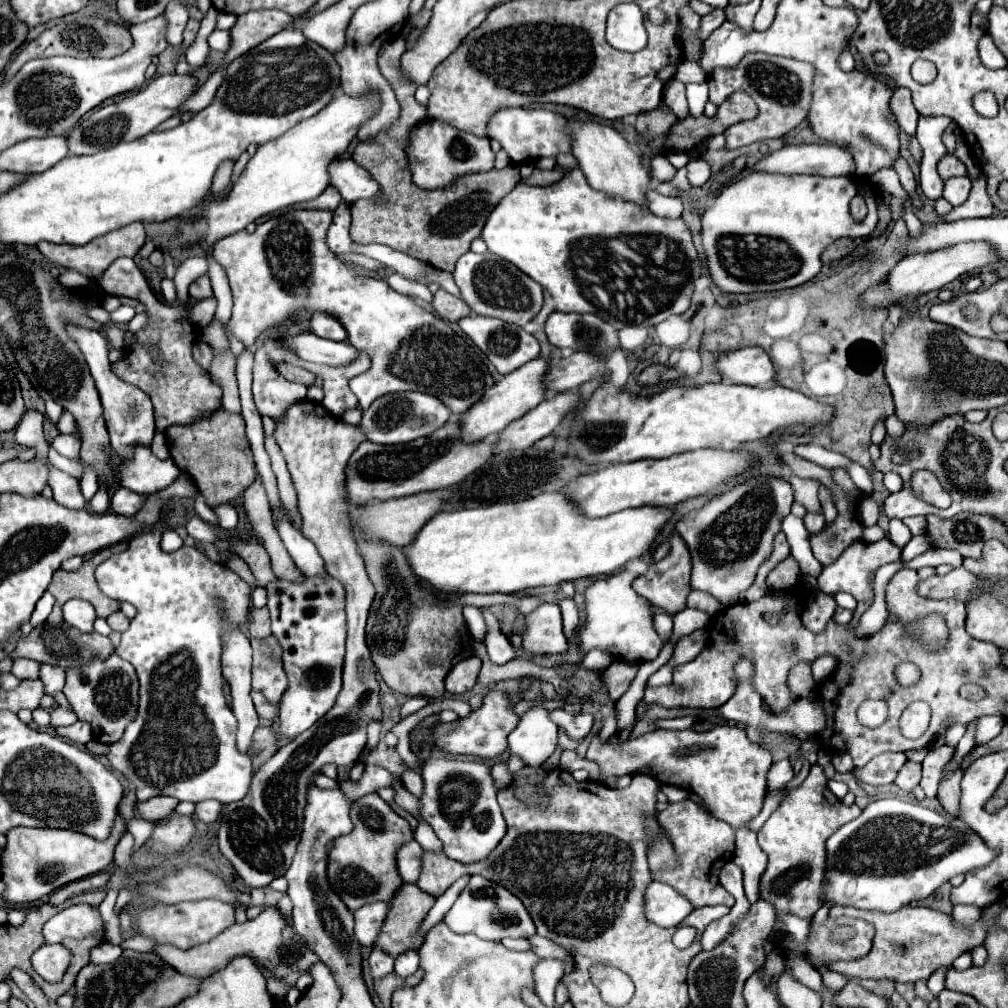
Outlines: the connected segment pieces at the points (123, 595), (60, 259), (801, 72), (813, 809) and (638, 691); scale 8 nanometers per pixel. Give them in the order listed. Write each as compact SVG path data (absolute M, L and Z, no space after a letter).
M166 502L162 508L162 522L134 534L128 540L128 548L110 556L96 568L96 580L106 596L116 596L136 606L138 614L130 620L130 628L122 634L122 642L116 654L128 660L140 680L138 718L126 728L124 736L110 744L104 758L110 768L124 774L136 786L138 802L146 802L154 796L172 796L176 800L202 802L214 798L222 804L238 802L246 796L252 780L252 762L236 748L236 718L228 708L222 694L222 670L220 670L220 612L216 598L228 608L228 618L234 626L246 622L250 608L250 586L232 570L208 560L195 548L187 553L164 552L160 546L162 534L176 528L186 518L186 508L180 502Z
M132 222L126 228L118 228L108 232L106 236L98 236L92 242L84 244L84 246L74 246L74 244L54 244L50 242L40 242L38 250L54 264L64 266L64 268L74 268L80 274L88 276L88 278L98 278L116 258L120 256L134 256L136 250L146 242L146 232L142 222Z
M750 54L738 64L738 68L730 68L730 72L712 72L708 76L710 86L710 102L720 106L730 94L744 90L752 96L752 100L758 104L758 118L736 124L736 128L730 128L724 132L726 148L734 150L740 146L748 146L760 140L768 138L782 138L790 130L794 130L810 112L812 102L812 82L814 82L816 68L808 62L790 60L790 58L778 58L768 54Z
M814 764L800 788L786 794L786 800L766 820L758 832L760 848L768 854L768 866L760 878L760 898L774 904L776 914L792 914L798 918L812 916L820 906L820 888L826 868L826 838L846 822L858 816L856 804L844 806L828 788L824 768Z
M666 646L660 656L652 662L642 662L640 670L636 674L636 678L632 680L628 692L616 702L616 720L618 720L618 732L628 730L634 722L636 722L636 704L642 700L644 696L644 684L648 680L650 674L654 674L660 666L664 666L668 660L672 658L672 648Z

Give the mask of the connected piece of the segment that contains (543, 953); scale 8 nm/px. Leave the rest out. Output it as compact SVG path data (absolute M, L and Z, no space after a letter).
M532 936L530 938L530 944L532 944L532 950L540 956L540 958L558 958L558 960L564 960L564 970L570 974L574 970L574 956L562 948L560 944L554 944L552 940L546 940L542 936Z

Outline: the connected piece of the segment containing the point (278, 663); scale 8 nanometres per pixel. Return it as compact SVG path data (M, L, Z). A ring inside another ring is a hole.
M274 636L256 640L252 638L254 664L252 664L252 690L262 692L270 702L281 700L288 680L282 668L282 648Z

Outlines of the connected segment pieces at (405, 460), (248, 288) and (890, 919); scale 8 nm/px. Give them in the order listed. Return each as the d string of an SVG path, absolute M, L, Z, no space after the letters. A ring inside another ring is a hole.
M448 422L432 436L412 440L410 444L382 446L374 442L362 442L344 470L346 496L352 506L364 506L372 500L390 500L420 492L444 490L462 482L490 456L494 456L494 440L488 438L466 446L460 442L460 428L456 422Z
M288 210L260 224L254 234L242 230L226 236L222 242L214 246L212 256L224 266L234 296L234 308L228 322L228 332L236 336L246 348L250 348L260 334L264 334L270 328L282 326L288 320L294 320L298 312L304 310L312 314L326 312L346 328L350 344L360 350L366 350L372 360L370 368L364 374L354 376L350 380L350 388L356 394L362 410L366 410L374 402L374 398L380 398L384 394L418 390L436 396L454 414L466 412L494 384L484 362L466 344L466 340L450 328L448 322L444 322L436 314L426 312L424 308L414 304L412 298L390 288L386 280L360 276L344 260L340 260L326 244L326 232L330 222L332 222L330 210L294 210L292 216ZM402 342L404 342L404 356L396 356Z
M906 906L898 912L884 914L884 912L862 912L858 908L830 908L830 918L860 918L874 926L876 936L872 940L872 950L858 960L834 960L830 962L832 972L858 976L858 978L874 978L874 980L894 980L894 982L916 982L922 978L928 978L936 968L950 966L954 958L958 958L962 952L972 950L974 946L980 946L984 940L984 924L978 922L970 934L970 930L962 930L954 924L952 916L920 908L920 906Z

